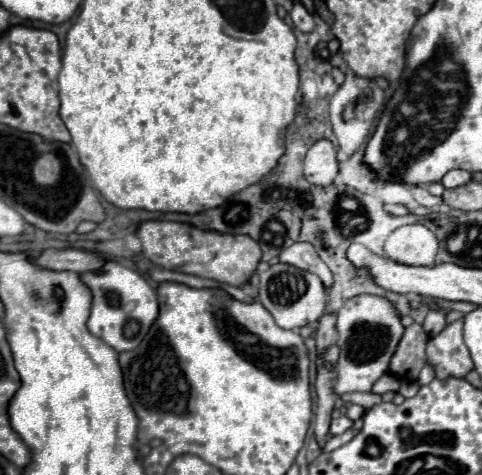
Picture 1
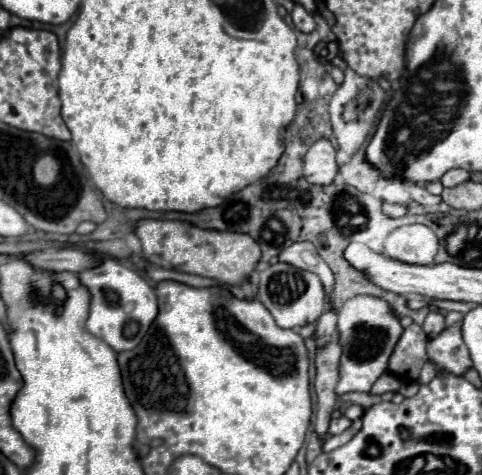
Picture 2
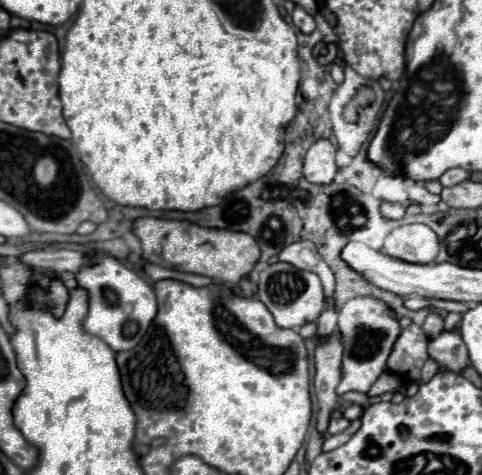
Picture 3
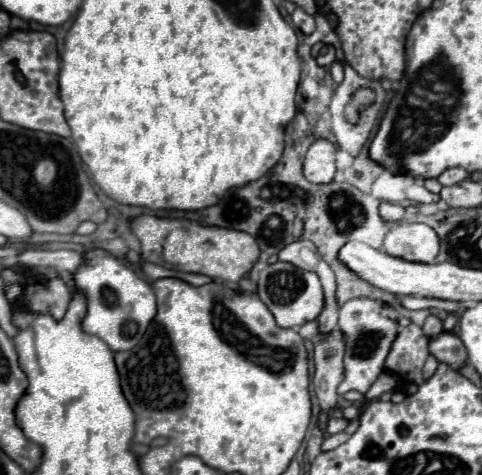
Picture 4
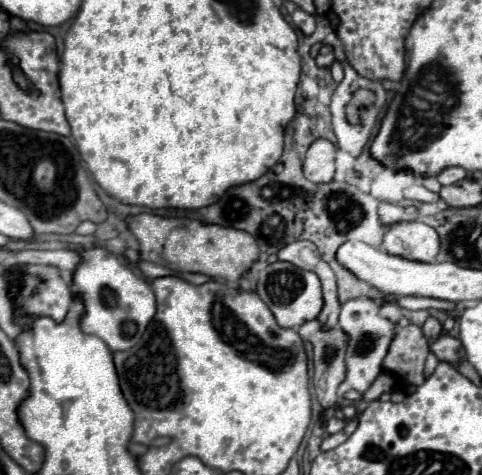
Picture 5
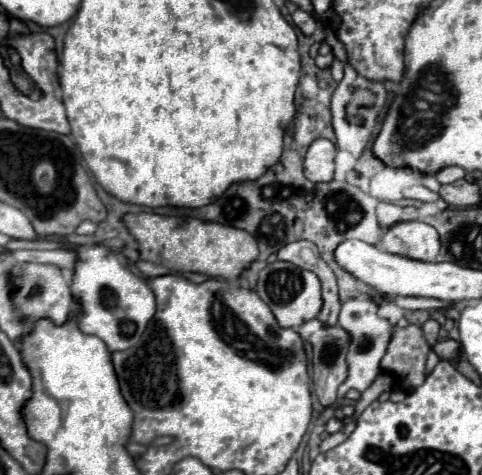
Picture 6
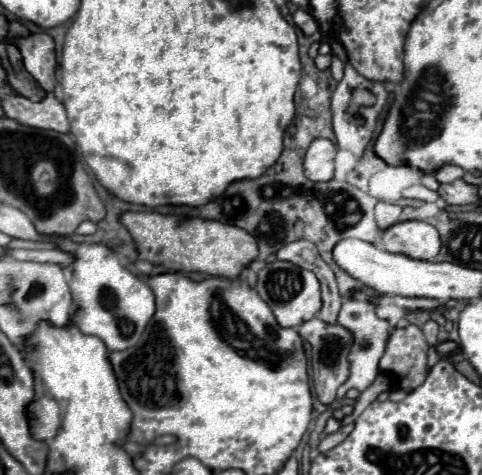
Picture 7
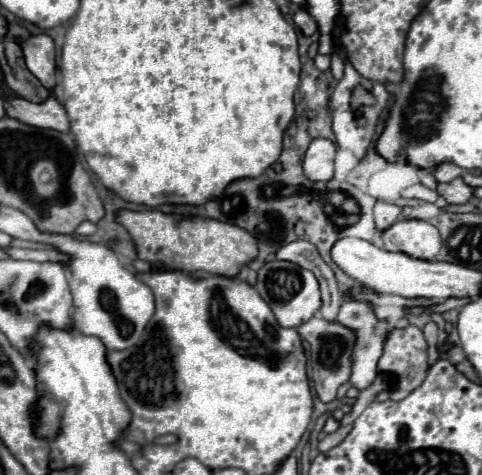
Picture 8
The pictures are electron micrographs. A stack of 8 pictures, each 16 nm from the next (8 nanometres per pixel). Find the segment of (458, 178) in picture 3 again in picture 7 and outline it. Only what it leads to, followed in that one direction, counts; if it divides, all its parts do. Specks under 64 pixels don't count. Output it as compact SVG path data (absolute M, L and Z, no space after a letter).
M442 166L438 172L434 172L434 176L440 184L450 184L450 182L462 178L464 170L460 166Z

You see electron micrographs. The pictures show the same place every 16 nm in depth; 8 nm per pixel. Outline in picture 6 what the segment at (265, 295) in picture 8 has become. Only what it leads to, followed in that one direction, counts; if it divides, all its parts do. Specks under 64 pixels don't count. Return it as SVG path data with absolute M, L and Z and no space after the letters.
M272 262L264 270L260 270L260 278L256 284L258 296L270 306L282 328L298 328L300 324L312 320L322 310L322 290L320 280L314 272L302 270L290 262Z

